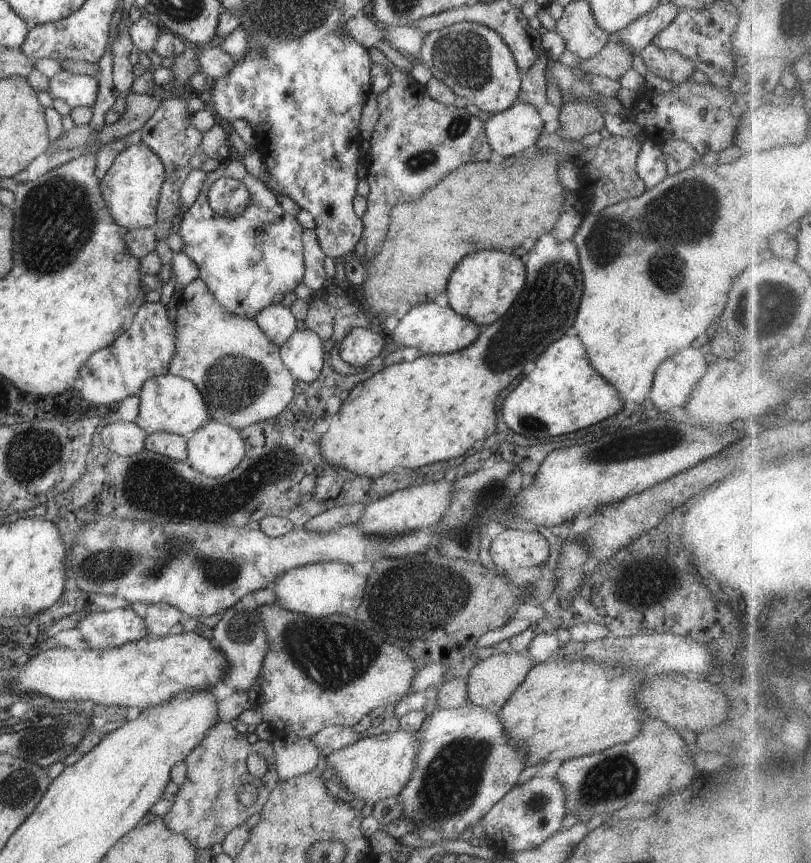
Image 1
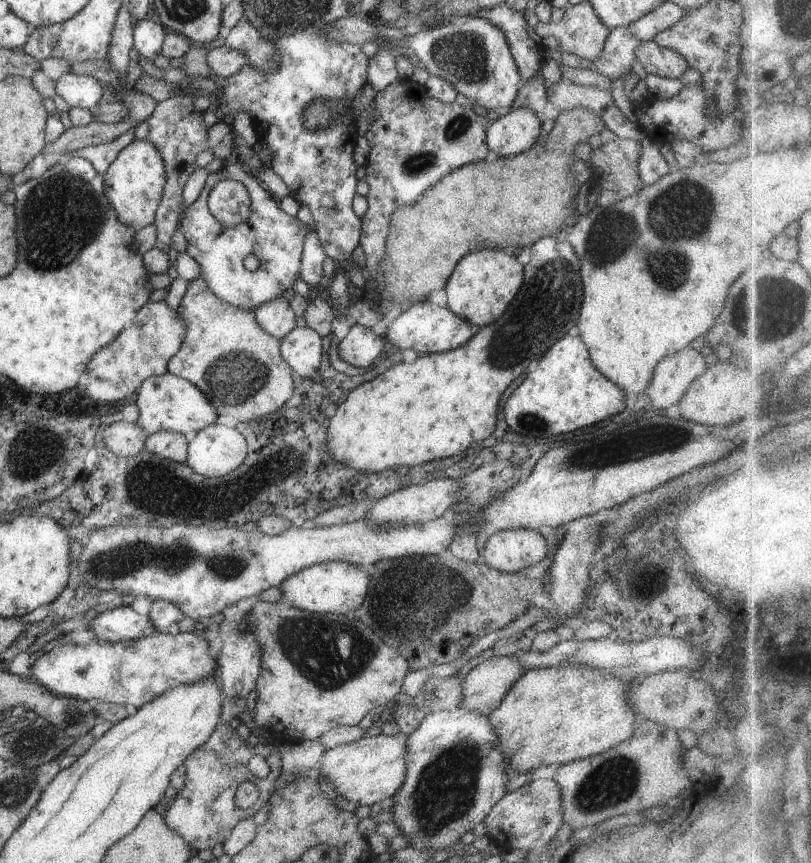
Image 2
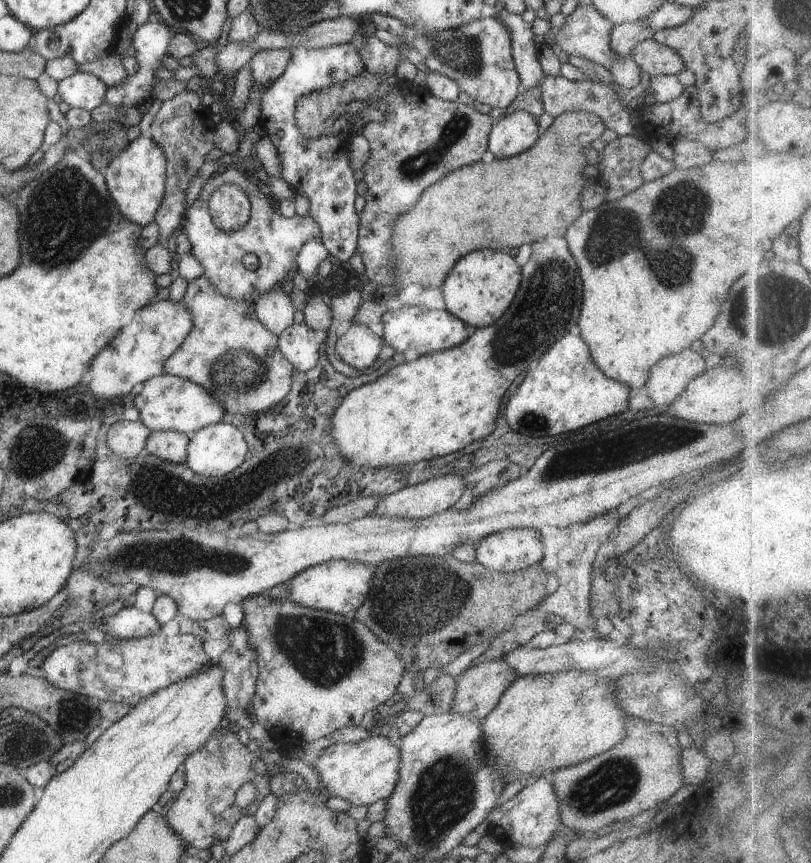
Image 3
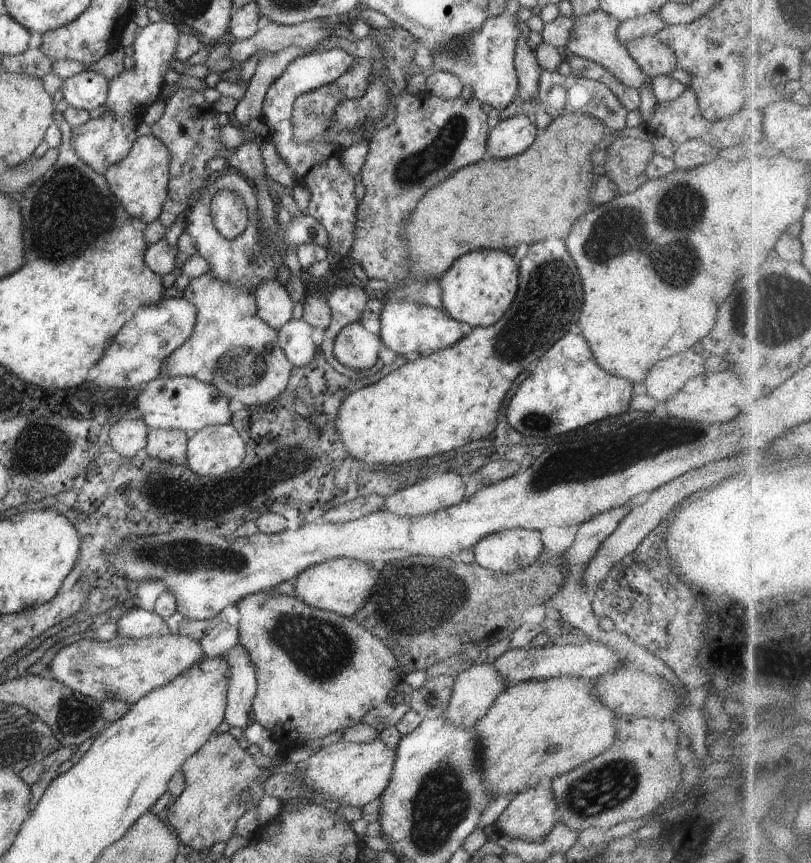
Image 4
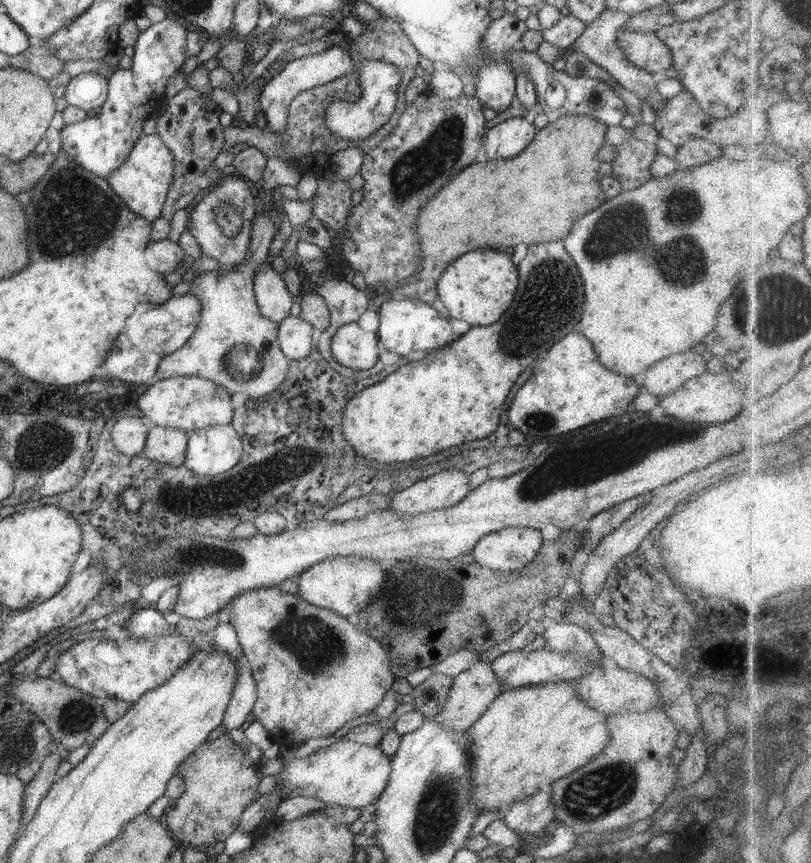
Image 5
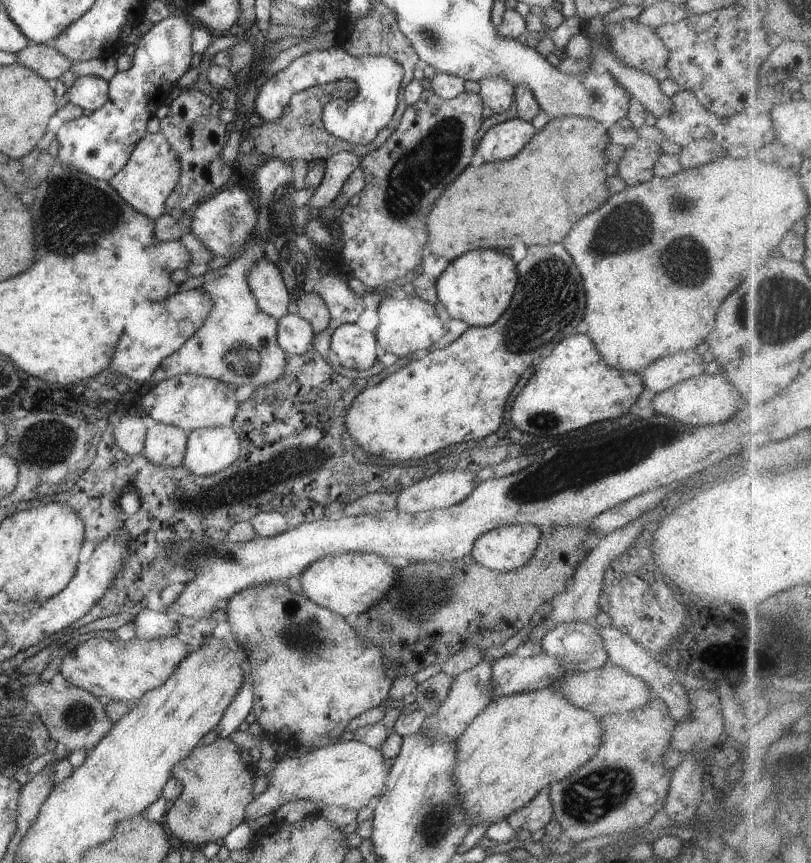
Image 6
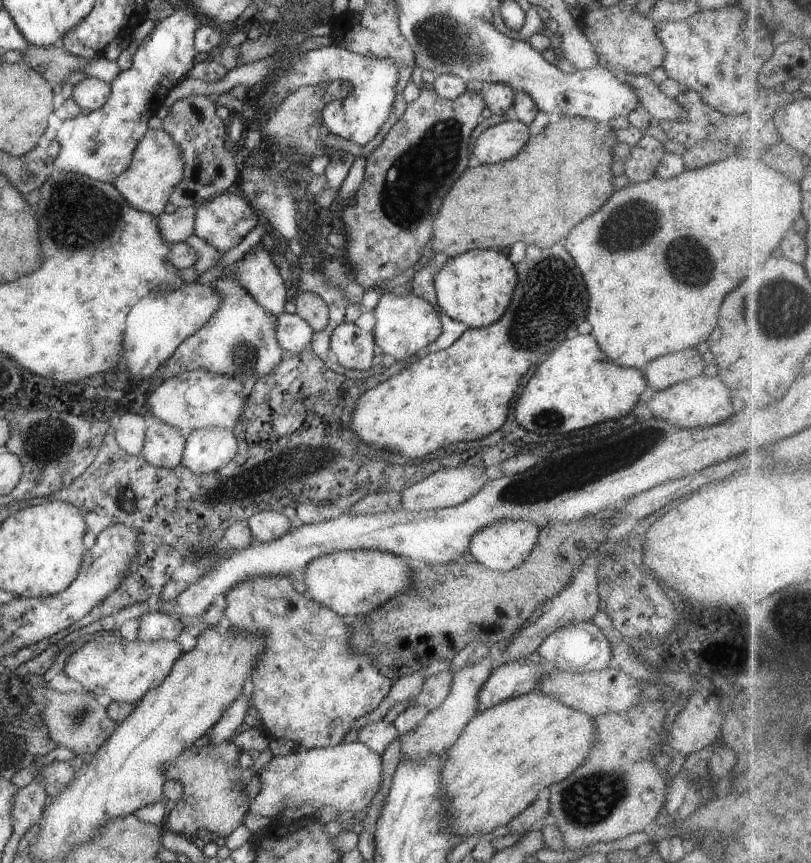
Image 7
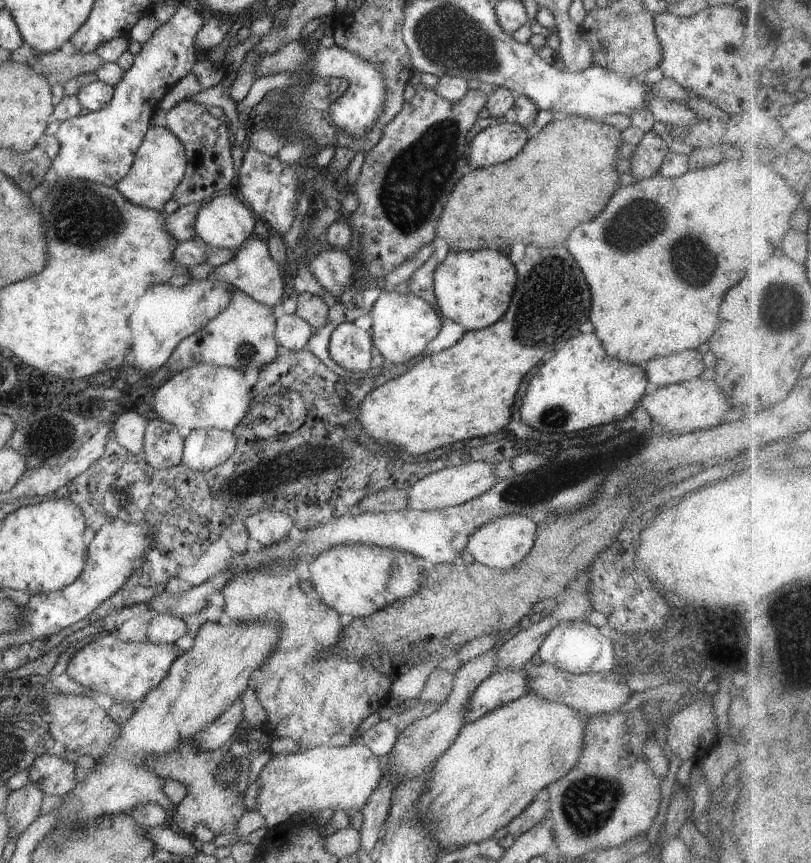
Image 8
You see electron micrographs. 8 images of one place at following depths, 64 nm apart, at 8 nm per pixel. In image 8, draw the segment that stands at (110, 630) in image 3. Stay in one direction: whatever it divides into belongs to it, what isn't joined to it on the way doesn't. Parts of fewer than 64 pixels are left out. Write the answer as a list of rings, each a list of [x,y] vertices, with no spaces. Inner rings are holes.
[[[155,613],[148,622],[146,638],[150,643],[174,644],[188,632],[187,624],[181,617]]]

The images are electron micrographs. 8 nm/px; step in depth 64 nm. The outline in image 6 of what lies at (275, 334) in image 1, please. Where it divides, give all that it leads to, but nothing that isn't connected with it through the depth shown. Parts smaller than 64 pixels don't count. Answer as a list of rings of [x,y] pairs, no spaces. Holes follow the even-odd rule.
[[[264,257],[252,266],[246,280],[261,312],[276,320],[288,314],[291,294],[274,263]]]

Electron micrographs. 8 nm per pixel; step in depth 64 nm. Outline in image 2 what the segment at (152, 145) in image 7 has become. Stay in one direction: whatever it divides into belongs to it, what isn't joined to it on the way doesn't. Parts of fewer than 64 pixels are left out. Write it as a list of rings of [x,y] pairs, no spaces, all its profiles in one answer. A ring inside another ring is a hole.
[[[134,140],[120,150],[116,160],[103,174],[103,190],[117,220],[134,231],[153,225],[165,184],[165,165],[160,152],[148,140]]]

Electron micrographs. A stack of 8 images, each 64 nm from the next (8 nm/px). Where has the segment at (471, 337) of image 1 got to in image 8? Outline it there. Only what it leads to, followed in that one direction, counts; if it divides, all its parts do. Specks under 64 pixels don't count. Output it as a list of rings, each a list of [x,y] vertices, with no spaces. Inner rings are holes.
[[[383,289],[371,310],[373,320],[370,334],[373,346],[382,356],[396,364],[404,364],[414,356],[431,349],[431,343],[442,328],[442,316],[428,301],[414,295],[403,295]]]

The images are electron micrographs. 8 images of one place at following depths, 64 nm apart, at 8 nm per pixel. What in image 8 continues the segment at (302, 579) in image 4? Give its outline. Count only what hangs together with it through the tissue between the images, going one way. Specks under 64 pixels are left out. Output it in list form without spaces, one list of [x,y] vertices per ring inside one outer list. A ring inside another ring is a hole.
[[[365,544],[336,546],[315,555],[309,561],[310,583],[320,601],[339,615],[364,618],[396,600],[415,596],[422,584],[425,562],[393,548]]]

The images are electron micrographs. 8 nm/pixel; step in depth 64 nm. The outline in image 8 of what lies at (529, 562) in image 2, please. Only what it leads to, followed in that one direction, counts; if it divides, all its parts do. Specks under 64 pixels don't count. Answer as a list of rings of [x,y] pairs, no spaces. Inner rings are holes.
[[[502,516],[477,528],[472,536],[468,537],[466,550],[472,554],[474,560],[490,568],[508,570],[522,562],[535,546],[537,524],[526,516]]]

